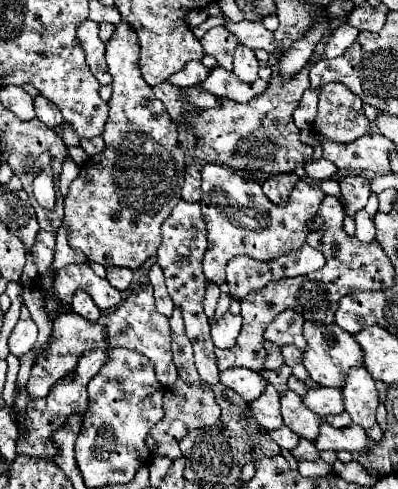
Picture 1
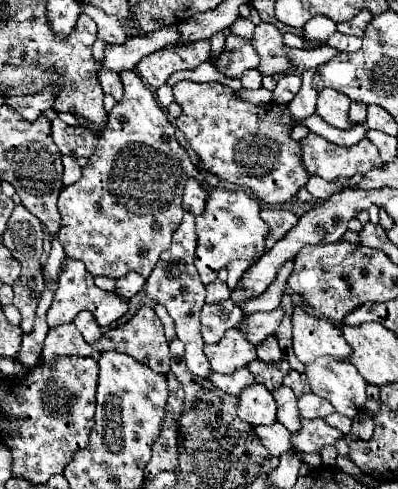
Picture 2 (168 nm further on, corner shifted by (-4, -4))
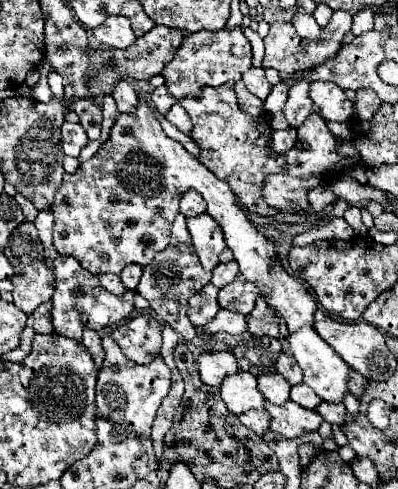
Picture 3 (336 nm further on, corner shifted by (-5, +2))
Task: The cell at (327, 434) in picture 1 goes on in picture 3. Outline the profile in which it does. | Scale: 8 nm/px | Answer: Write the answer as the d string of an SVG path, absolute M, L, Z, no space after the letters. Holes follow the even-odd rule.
M266 401L266 413L270 415L270 429L282 433L288 439L296 439L308 431L318 431L324 421L316 411L304 409L294 401L286 401L284 405L272 405Z

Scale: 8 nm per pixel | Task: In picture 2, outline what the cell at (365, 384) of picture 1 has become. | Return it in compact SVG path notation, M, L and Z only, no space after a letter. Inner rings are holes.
M317 359L317 363L305 367L305 375L311 391L331 401L341 415L353 419L365 411L367 381L349 361Z

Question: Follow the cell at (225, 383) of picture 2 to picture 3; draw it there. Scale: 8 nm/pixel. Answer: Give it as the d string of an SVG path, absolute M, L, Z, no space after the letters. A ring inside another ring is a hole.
M204 351L198 359L198 373L200 379L206 385L218 387L222 383L222 377L230 373L238 373L238 365L234 361L234 355L228 351Z

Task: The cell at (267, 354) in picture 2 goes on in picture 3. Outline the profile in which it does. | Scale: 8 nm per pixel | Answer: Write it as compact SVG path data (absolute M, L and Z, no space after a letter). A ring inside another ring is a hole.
M264 297L256 299L256 305L246 319L248 331L256 337L278 337L278 313L270 309Z

